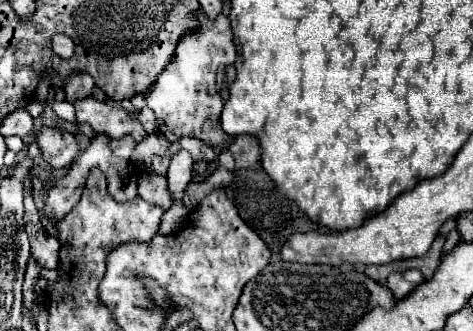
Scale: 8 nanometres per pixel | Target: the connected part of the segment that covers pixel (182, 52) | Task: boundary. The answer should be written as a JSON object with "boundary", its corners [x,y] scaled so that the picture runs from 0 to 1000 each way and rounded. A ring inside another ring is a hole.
{"boundary":[[[419,48],[423,85],[393,103],[364,175],[364,187],[334,230],[330,254],[313,272],[309,314],[326,332],[330,356],[338,356],[338,399],[355,423],[376,423],[385,411],[406,411],[436,429],[448,447],[478,453],[495,423],[495,411],[478,405],[465,375],[469,344],[469,290],[452,254],[452,230],[482,193],[499,187],[499,139],[490,121],[490,85],[482,54],[440,60],[436,48]]]}

